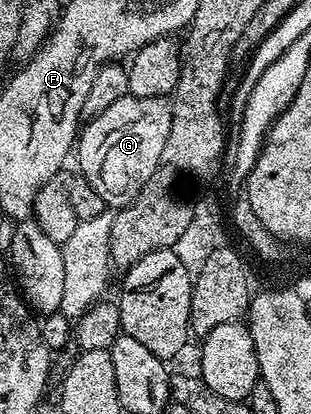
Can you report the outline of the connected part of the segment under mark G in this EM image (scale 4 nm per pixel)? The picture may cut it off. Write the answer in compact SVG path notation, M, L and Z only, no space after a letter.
M131 95L110 103L97 117L91 118L79 130L78 140L74 146L74 157L80 160L79 176L85 177L102 195L105 206L113 210L129 205L142 191L142 187L154 175L158 163L162 159L162 150L166 147L166 139L170 136L172 122L172 102L168 97L133 97Z

